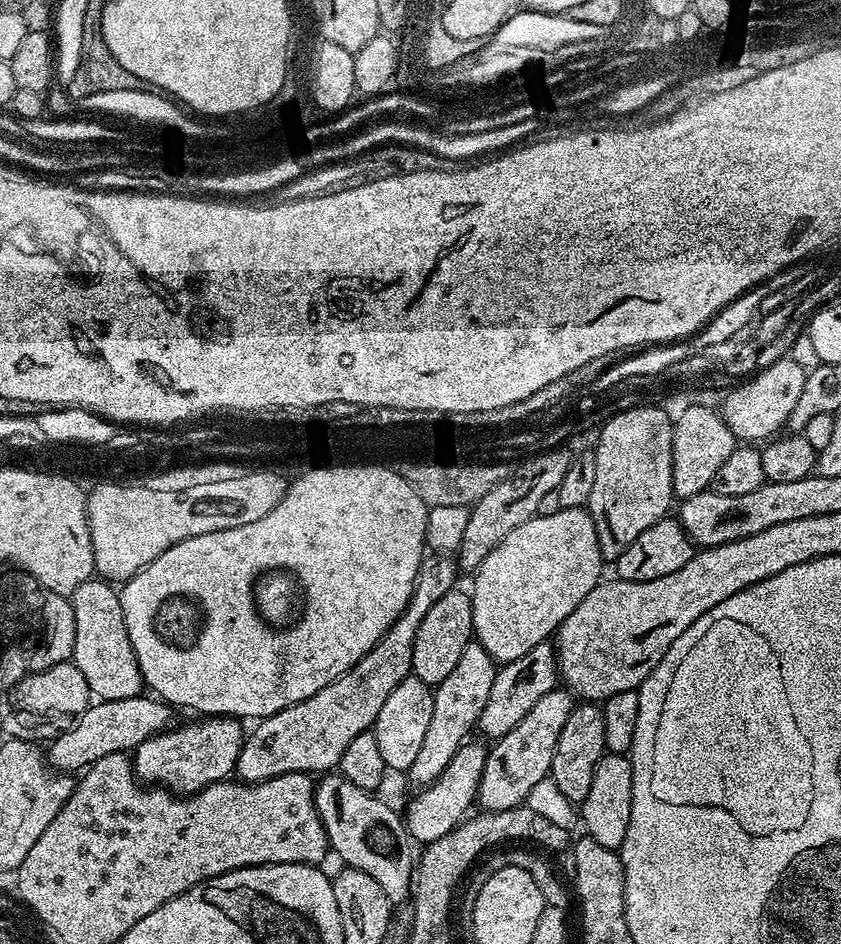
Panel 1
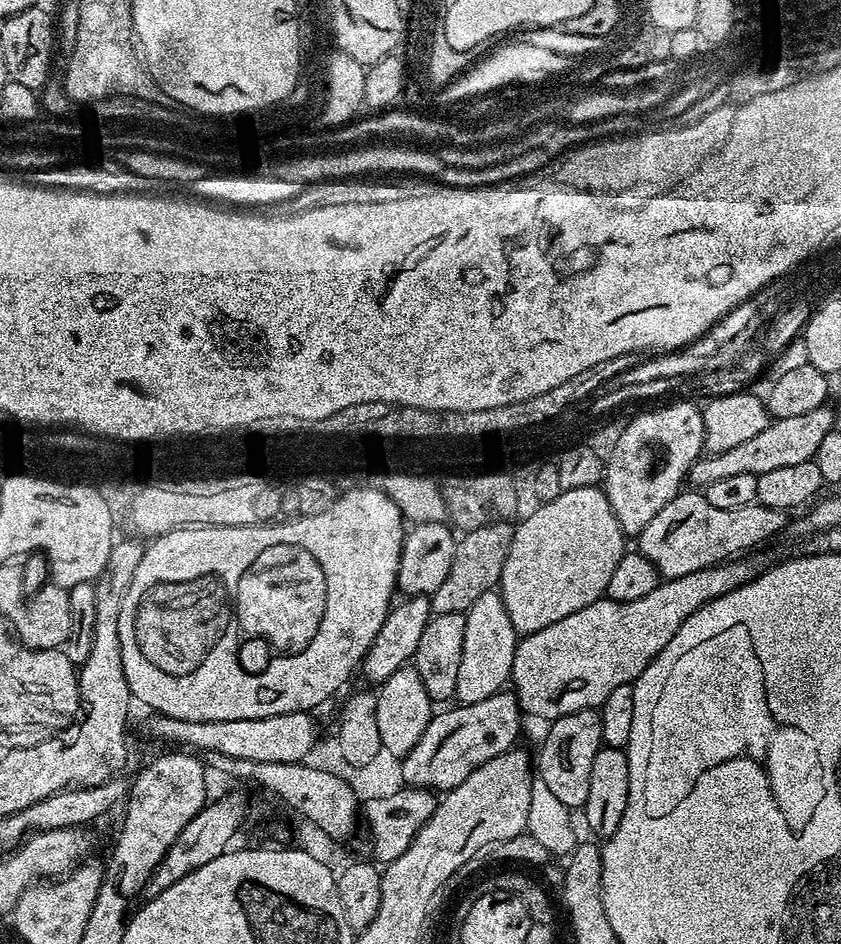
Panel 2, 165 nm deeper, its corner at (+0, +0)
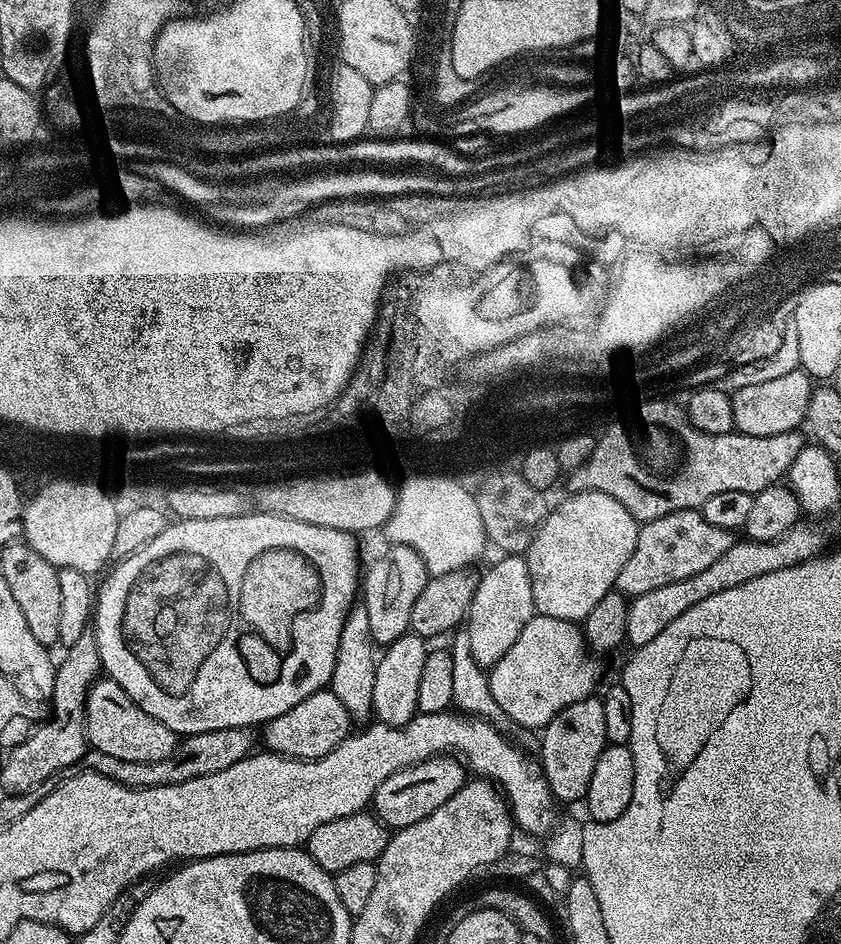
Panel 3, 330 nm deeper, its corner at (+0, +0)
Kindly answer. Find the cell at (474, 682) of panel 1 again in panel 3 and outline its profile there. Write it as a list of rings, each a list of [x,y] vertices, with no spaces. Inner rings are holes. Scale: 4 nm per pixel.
[[[504,554],[499,558],[501,560],[494,561],[485,570],[484,576],[482,572],[482,575],[477,579],[474,598],[470,602],[466,621],[466,635],[470,654],[474,658],[477,669],[480,670],[491,670],[500,661],[502,654],[506,654],[506,650],[510,650],[510,646],[514,646],[514,641],[518,639],[518,634],[522,634],[526,622],[530,622],[530,618],[537,615],[534,606],[534,590],[530,586],[530,570],[528,569],[527,559],[520,554]]]

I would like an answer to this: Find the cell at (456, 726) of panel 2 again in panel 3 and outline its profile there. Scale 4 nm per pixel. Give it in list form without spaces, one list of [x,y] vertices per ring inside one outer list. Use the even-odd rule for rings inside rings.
[[[451,754],[431,756],[426,762],[398,770],[398,774],[390,774],[390,778],[386,778],[386,782],[382,782],[382,786],[378,786],[378,790],[372,795],[370,808],[376,819],[389,830],[414,826],[414,822],[422,822],[426,814],[434,814],[434,810],[438,810],[438,806],[450,799],[465,782],[466,768],[457,757]]]

